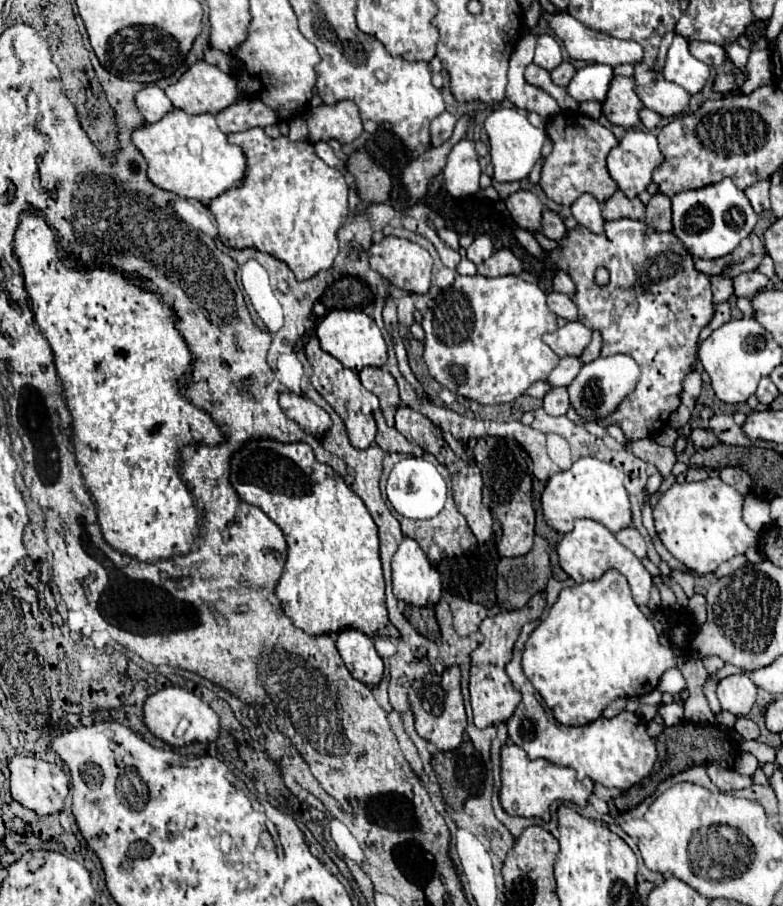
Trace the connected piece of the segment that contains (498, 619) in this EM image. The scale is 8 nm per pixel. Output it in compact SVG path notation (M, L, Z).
M541 591L535 597L531 597L531 601L523 609L499 613L495 617L485 619L479 625L483 643L471 653L471 683L469 683L473 717L475 717L475 725L479 729L485 729L485 727L497 725L497 723L505 723L515 713L515 709L521 701L521 695L519 695L519 691L513 689L511 679L505 673L505 665L513 657L513 645L519 637L521 627L533 619L539 619L545 609L547 609L547 599L545 599L545 591Z

